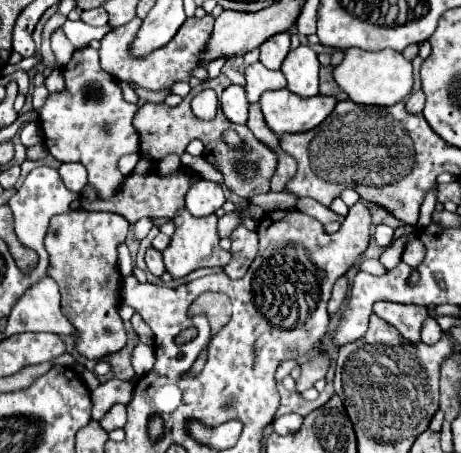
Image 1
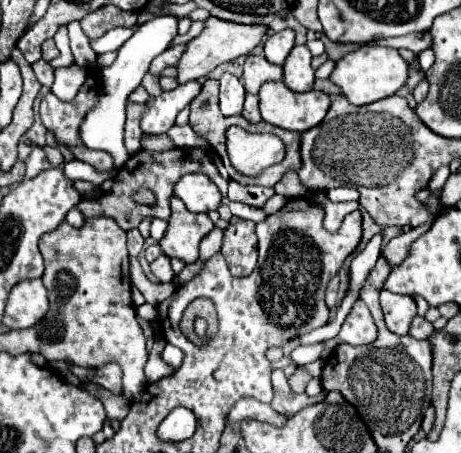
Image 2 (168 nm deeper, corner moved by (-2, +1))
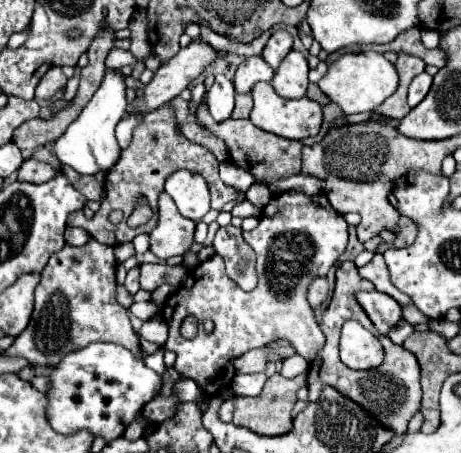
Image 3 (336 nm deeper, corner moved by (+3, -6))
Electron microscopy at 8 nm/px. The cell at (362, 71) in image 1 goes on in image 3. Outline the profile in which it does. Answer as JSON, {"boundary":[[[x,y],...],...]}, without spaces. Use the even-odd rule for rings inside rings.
{"boundary":[[[347,52],[329,66],[327,74],[319,82],[319,88],[329,96],[329,100],[339,104],[345,114],[361,114],[379,108],[397,90],[397,84],[399,84],[397,70],[383,54]]]}

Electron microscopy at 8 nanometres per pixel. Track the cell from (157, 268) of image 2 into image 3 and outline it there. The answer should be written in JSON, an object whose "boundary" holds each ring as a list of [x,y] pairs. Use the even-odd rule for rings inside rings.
{"boundary":[[[141,264],[141,288],[153,292],[161,284],[179,286],[185,278],[187,270],[183,266],[167,266],[167,264]]]}

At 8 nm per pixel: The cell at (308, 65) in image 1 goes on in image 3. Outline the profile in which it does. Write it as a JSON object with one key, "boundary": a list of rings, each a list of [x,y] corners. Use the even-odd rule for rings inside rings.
{"boundary":[[[291,50],[283,58],[271,84],[275,92],[281,94],[283,98],[303,98],[307,92],[307,84],[309,84],[307,74],[309,74],[309,66],[307,66],[305,56],[297,50]]]}

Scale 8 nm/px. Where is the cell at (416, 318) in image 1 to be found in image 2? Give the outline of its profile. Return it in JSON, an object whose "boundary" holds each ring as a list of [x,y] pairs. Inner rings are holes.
{"boundary":[[[388,289],[380,291],[380,305],[384,311],[384,321],[388,329],[396,335],[406,335],[412,319],[416,317],[416,303],[412,297],[392,293]]]}

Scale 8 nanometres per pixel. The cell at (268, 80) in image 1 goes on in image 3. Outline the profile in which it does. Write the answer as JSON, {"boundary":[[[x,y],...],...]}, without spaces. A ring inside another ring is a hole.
{"boundary":[[[251,56],[237,68],[233,84],[239,94],[247,94],[255,82],[269,82],[273,76],[273,68],[261,56]]]}

